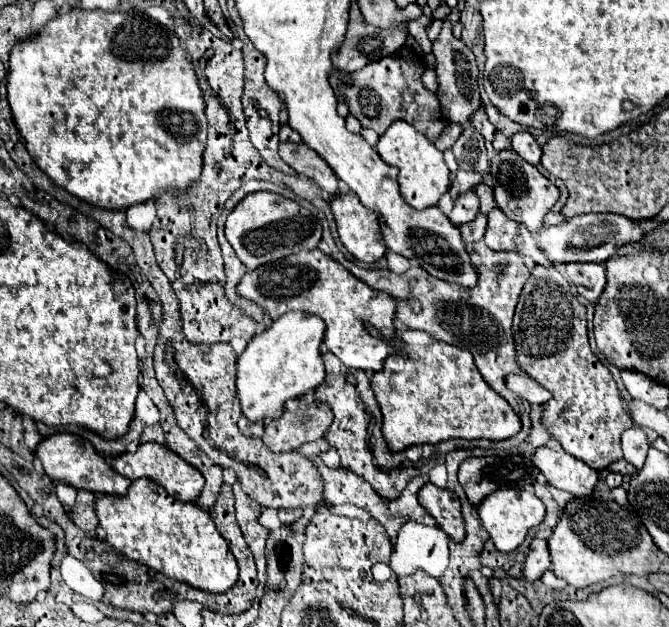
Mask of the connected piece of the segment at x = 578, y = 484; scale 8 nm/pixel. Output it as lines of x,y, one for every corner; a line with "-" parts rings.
541,446
535,450
531,460
533,466
547,478
547,484
571,492
573,496
587,496
597,484
597,472
563,450

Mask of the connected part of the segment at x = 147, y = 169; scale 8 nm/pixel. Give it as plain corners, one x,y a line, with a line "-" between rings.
77,8
65,14
59,14
39,32
39,36
31,36
27,42
13,48
11,60
9,60
7,98
9,98
9,106
13,112
17,130
21,132
27,152
33,156
35,164
57,186
65,188
69,194
89,204
95,204
105,210
125,210
133,204
143,204
161,192
169,192
169,194
185,192
185,188
189,188
201,176
203,150
207,144
207,116
205,116
203,90
199,88
199,80
193,70
189,54
183,52
181,40
175,36
173,30
165,28
161,22
153,18
145,18
133,12
103,12
103,10
87,12

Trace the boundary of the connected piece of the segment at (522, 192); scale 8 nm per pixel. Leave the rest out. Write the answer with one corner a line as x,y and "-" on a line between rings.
503,150
499,152
493,160
491,160
491,176
493,176
493,184
495,184
495,202
497,206
511,218
517,220
521,224
527,226
529,232
537,232
543,226
545,216
553,210
553,204
559,200
559,190
555,184
551,184
535,166
531,166
529,162
521,160
521,156
517,156
513,150

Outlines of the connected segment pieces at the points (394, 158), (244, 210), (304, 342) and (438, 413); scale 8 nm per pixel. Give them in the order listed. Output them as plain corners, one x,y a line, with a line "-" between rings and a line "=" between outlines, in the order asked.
397,120
393,122
387,132
379,138
377,144
377,152
379,156
399,168
399,186
401,186
401,194
405,196
405,200
417,208
423,210
425,206
435,206
437,200
449,190
449,168
443,162
443,152
439,152
435,148
435,144
431,144
421,132
417,132
409,122
=
253,192
247,194
235,210
229,214
225,222
225,236
233,246
237,258
247,266
247,270
255,270
267,262
281,260
289,254
297,254
301,250
315,250
321,240
321,224
315,214
311,214
301,204
275,194
275,192
=
289,312
289,314
281,316
279,320
275,320
271,328
257,334
247,344
245,352
237,360
235,388
237,388
237,400
241,406
241,412
249,422
265,422
267,418
277,420
277,416
281,416
281,412
285,412
287,400
301,398
303,394
307,394
309,390
315,390
323,382
325,368
323,368
323,360
321,360
321,352
319,352
323,330
325,330
325,324
317,316
303,314
303,312
=
407,330
405,336
399,338
401,354
399,358
387,358
381,372
375,372
371,378
371,388
381,406
383,414
383,436
391,452
401,452
413,444
439,444
447,438
487,438
487,440
505,440
519,432
521,422
513,408
495,394
483,376
479,374
473,356
457,346
449,346
447,342
433,340
427,332

